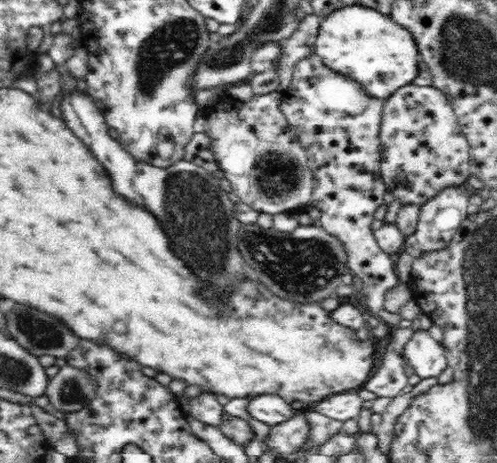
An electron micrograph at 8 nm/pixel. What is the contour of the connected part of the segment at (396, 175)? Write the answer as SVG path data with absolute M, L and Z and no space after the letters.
M413 82L400 86L383 101L383 117L379 131L380 174L387 190L394 194L403 205L422 206L438 192L448 187L466 186L465 180L471 175L469 142L462 133L458 117L448 97L433 86L417 86Z

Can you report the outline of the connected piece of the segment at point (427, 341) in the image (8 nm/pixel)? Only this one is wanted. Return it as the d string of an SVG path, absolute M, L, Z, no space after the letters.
M424 329L414 332L414 336L404 346L402 357L406 365L412 367L422 379L436 377L447 368L444 347Z

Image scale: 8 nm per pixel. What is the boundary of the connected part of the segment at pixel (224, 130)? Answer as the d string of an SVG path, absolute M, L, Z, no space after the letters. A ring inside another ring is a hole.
M274 91L260 96L254 95L250 100L239 101L227 109L215 110L205 114L207 119L205 130L210 137L212 150L214 151L216 162L219 164L220 174L225 180L226 186L229 190L232 190L236 196L238 196L241 202L248 204L259 213L262 212L271 215L278 214L278 212L299 211L301 209L305 209L310 205L311 194L313 191L313 174L308 166L306 153L302 148L302 145L300 145L298 135L296 135L291 125L287 124L286 117L282 114L281 108L278 107L278 104L280 104L280 95L278 95L278 91Z

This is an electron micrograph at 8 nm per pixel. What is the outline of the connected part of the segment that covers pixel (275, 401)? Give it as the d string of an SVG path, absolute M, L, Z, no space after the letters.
M274 394L252 397L247 409L254 419L270 427L290 418L296 412L288 401L280 398L280 396L274 396Z

